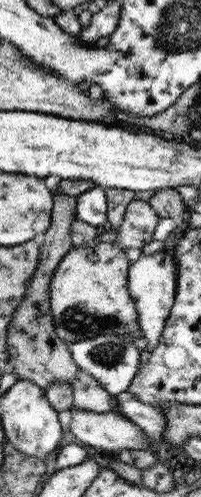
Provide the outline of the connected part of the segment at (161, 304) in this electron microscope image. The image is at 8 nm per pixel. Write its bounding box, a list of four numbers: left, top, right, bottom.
[128,251,176,354]

